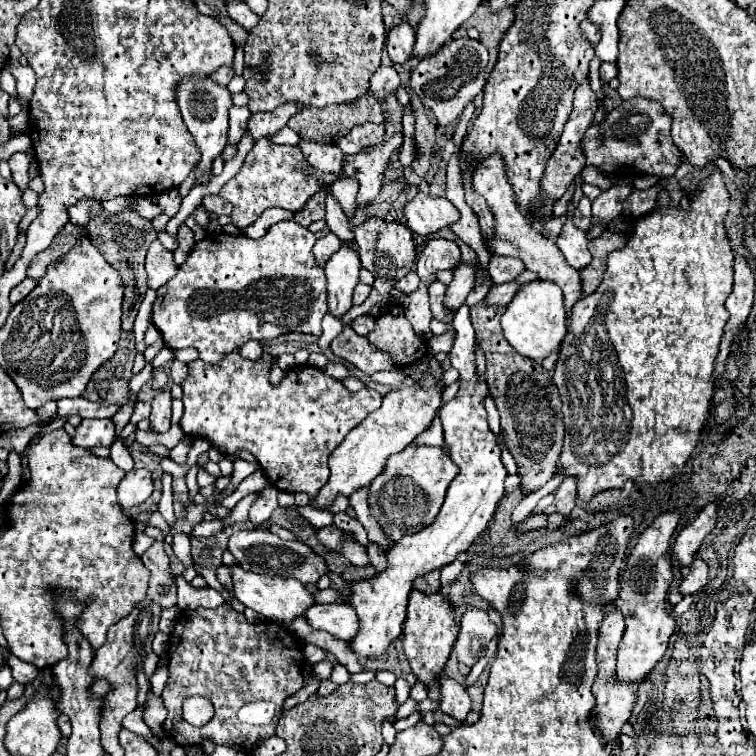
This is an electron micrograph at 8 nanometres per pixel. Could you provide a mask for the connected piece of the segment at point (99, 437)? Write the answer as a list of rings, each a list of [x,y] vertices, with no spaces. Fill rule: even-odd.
[[[84,419],[82,425],[76,429],[72,443],[92,449],[96,445],[112,445],[116,435],[116,427],[112,419]]]

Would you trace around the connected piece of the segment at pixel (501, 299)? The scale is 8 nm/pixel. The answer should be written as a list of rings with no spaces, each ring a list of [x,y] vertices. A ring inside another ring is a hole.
[[[510,281],[510,283],[502,283],[502,285],[492,285],[484,303],[486,305],[502,305],[506,307],[510,301],[512,301],[512,295],[514,291],[518,289],[520,285],[516,281]]]

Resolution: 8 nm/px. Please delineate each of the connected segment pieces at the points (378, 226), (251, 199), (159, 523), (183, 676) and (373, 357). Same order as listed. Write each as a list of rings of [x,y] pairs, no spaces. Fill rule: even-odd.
[[[368,217],[360,227],[354,229],[354,235],[356,235],[354,241],[358,245],[358,255],[360,255],[362,267],[366,267],[374,275],[374,289],[362,305],[354,305],[352,309],[346,311],[346,315],[342,317],[342,323],[352,323],[356,317],[368,315],[376,303],[386,301],[390,297],[394,279],[400,279],[414,269],[412,231],[404,223],[396,223],[396,221],[390,223],[390,221],[380,219],[380,217]]]
[[[260,139],[254,143],[252,151],[246,155],[244,165],[240,167],[240,171],[220,189],[220,195],[232,203],[234,211],[232,211],[232,223],[238,229],[248,227],[250,223],[254,223],[264,209],[268,207],[282,207],[282,209],[290,209],[290,211],[300,211],[306,201],[322,187],[322,185],[330,185],[336,177],[330,173],[322,173],[312,169],[300,147],[294,145],[276,145],[270,139]],[[302,169],[308,169],[312,173],[310,179],[304,179]]]
[[[160,512],[153,513],[148,522],[149,527],[157,527],[163,531],[166,530],[166,537],[164,537],[164,541],[168,541],[168,543],[172,543],[172,535],[170,533],[170,526],[167,524],[163,516],[160,514]]]
[[[228,603],[218,609],[182,611],[170,635],[168,647],[168,683],[162,693],[168,717],[164,731],[182,747],[200,745],[202,739],[212,739],[250,753],[260,741],[274,735],[282,715],[282,703],[302,687],[300,667],[302,643],[292,633],[272,621],[248,623],[244,613],[234,611]],[[192,695],[202,695],[212,701],[214,717],[204,727],[194,727],[182,717],[182,703]]]
[[[344,325],[344,331],[332,341],[330,345],[332,353],[356,369],[360,369],[366,375],[372,375],[374,371],[388,371],[394,367],[392,359],[384,355],[384,351],[372,347],[366,337],[358,335],[350,325]]]

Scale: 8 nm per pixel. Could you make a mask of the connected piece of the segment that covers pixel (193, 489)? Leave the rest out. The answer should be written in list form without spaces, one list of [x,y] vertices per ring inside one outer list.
[[[195,464],[191,467],[188,474],[186,475],[186,484],[190,491],[190,501],[194,501],[194,495],[199,491],[199,486],[197,484],[196,476],[200,467]]]

